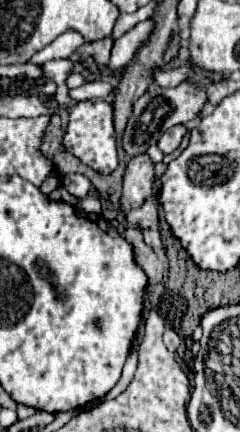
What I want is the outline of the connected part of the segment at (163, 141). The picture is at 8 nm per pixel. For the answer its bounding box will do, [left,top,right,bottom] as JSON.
[158,125,186,155]

